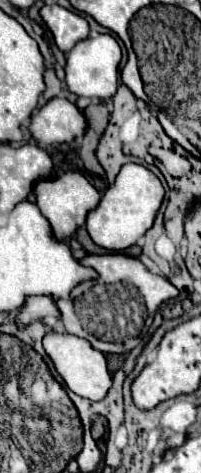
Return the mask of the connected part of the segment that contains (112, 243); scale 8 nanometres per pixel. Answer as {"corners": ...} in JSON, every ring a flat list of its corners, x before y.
{"corners":[[127,163,121,167,117,181,107,189,99,205,87,213,87,231,95,245,107,251,125,251,135,245,153,225,155,215,165,199,165,189,155,173,137,163]]}

